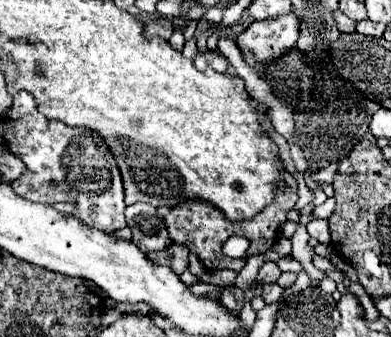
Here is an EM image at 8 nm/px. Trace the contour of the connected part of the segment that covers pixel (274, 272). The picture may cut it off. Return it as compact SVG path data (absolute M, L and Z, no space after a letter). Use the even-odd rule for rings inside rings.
M268 261L268 263L264 263L264 265L262 265L262 269L258 271L256 281L258 281L258 283L276 283L276 281L278 281L278 277L280 277L278 267L276 267L272 261Z

